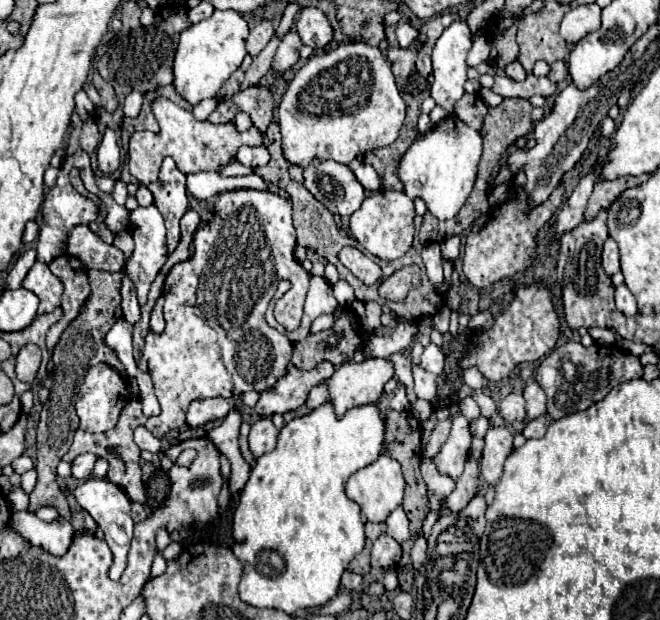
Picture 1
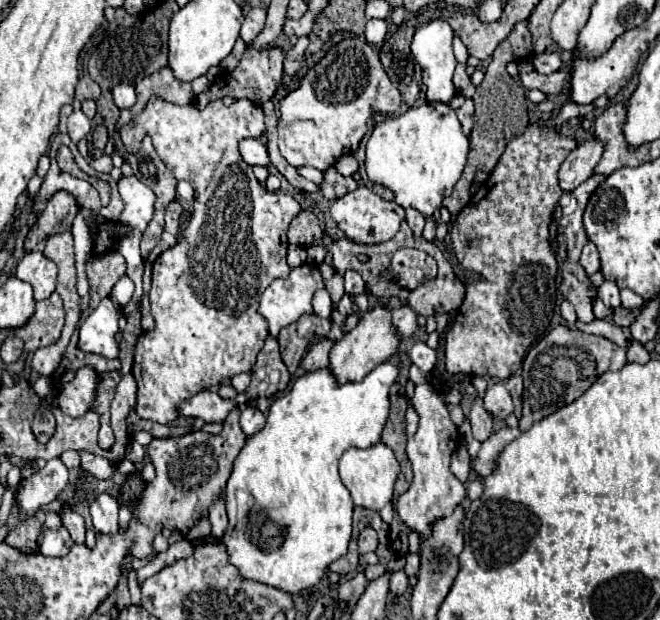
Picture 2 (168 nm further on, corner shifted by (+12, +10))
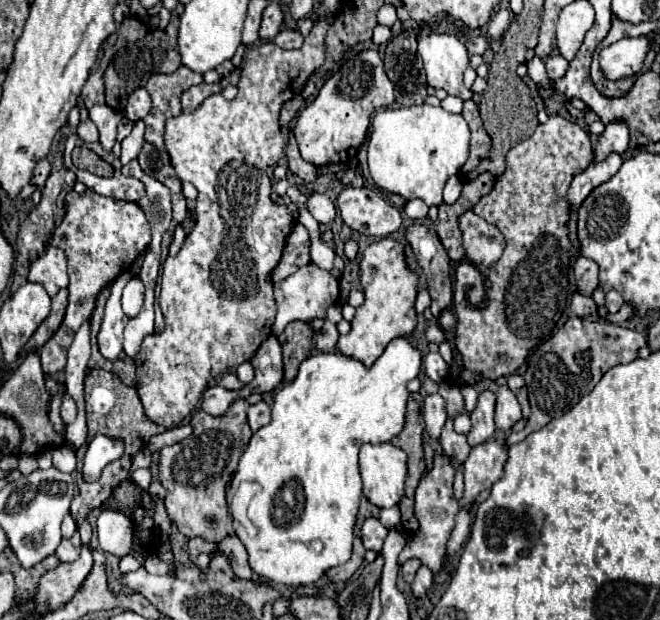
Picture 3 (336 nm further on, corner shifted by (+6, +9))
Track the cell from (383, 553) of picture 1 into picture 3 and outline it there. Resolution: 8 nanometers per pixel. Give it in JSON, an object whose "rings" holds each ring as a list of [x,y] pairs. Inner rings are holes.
{"rings":[[[374,517],[366,519],[366,523],[362,525],[362,541],[364,541],[364,547],[370,551],[378,553],[382,549],[386,535],[388,535],[388,529]]]}

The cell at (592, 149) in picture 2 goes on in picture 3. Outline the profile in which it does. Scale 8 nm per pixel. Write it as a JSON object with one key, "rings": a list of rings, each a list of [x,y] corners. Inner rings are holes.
{"rings":[[[614,121],[606,125],[606,131],[600,135],[598,145],[594,149],[594,161],[604,161],[612,151],[626,151],[628,149],[628,127],[622,121]]]}

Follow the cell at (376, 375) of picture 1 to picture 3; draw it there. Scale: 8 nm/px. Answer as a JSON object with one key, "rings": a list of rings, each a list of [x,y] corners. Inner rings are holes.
{"rings":[[[388,237],[374,241],[370,247],[366,247],[364,257],[360,261],[360,281],[366,299],[356,309],[350,333],[338,339],[338,351],[346,357],[364,363],[366,367],[372,367],[392,339],[412,335],[416,327],[414,301],[416,301],[418,277],[406,267],[402,245]]]}

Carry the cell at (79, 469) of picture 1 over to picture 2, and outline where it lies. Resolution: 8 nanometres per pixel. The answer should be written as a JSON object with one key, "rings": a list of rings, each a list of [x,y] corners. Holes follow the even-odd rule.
{"rings":[[[52,458],[40,470],[34,470],[32,476],[20,480],[14,492],[14,504],[18,506],[18,516],[22,522],[34,516],[34,512],[58,498],[58,494],[68,484],[68,468]]]}

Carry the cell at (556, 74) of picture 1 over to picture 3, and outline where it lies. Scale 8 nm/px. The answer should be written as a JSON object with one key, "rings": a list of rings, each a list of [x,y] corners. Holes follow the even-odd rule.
{"rings":[[[550,55],[546,59],[546,71],[550,79],[560,79],[568,69],[568,61],[562,55]]]}

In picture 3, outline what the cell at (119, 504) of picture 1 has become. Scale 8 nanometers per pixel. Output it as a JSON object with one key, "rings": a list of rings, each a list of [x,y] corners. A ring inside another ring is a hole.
{"rings":[[[104,509],[98,515],[98,541],[106,553],[124,557],[132,549],[134,523],[122,511]]]}

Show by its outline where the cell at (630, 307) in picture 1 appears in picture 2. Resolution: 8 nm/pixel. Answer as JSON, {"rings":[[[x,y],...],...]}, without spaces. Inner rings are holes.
{"rings":[[[602,282],[602,286],[598,288],[598,298],[602,298],[602,302],[608,308],[618,308],[620,306],[620,294],[618,294],[618,286],[614,282]]]}

